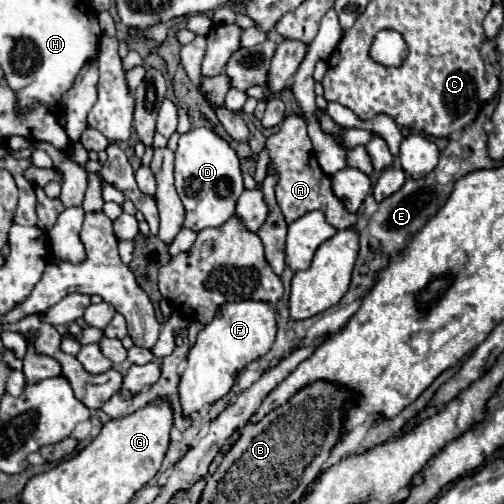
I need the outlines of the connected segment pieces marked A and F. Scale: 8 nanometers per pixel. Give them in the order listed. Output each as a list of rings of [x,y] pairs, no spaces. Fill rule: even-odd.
[[[288,114],[284,118],[284,122],[280,124],[280,130],[266,140],[270,158],[276,164],[274,170],[278,170],[278,174],[280,174],[280,182],[276,186],[276,200],[280,204],[288,224],[298,220],[306,212],[322,210],[326,214],[328,224],[332,224],[334,228],[338,228],[338,230],[350,228],[356,224],[356,214],[346,212],[346,206],[342,204],[342,200],[338,200],[338,196],[334,196],[332,180],[328,174],[322,172],[320,164],[316,162],[314,148],[312,148],[306,128],[308,128],[308,122],[306,122],[304,114]]]
[[[242,300],[224,304],[214,320],[198,334],[196,344],[188,354],[188,368],[180,378],[180,402],[184,414],[200,412],[204,404],[214,404],[226,396],[236,380],[236,374],[252,360],[264,356],[276,338],[276,308],[262,300]]]

